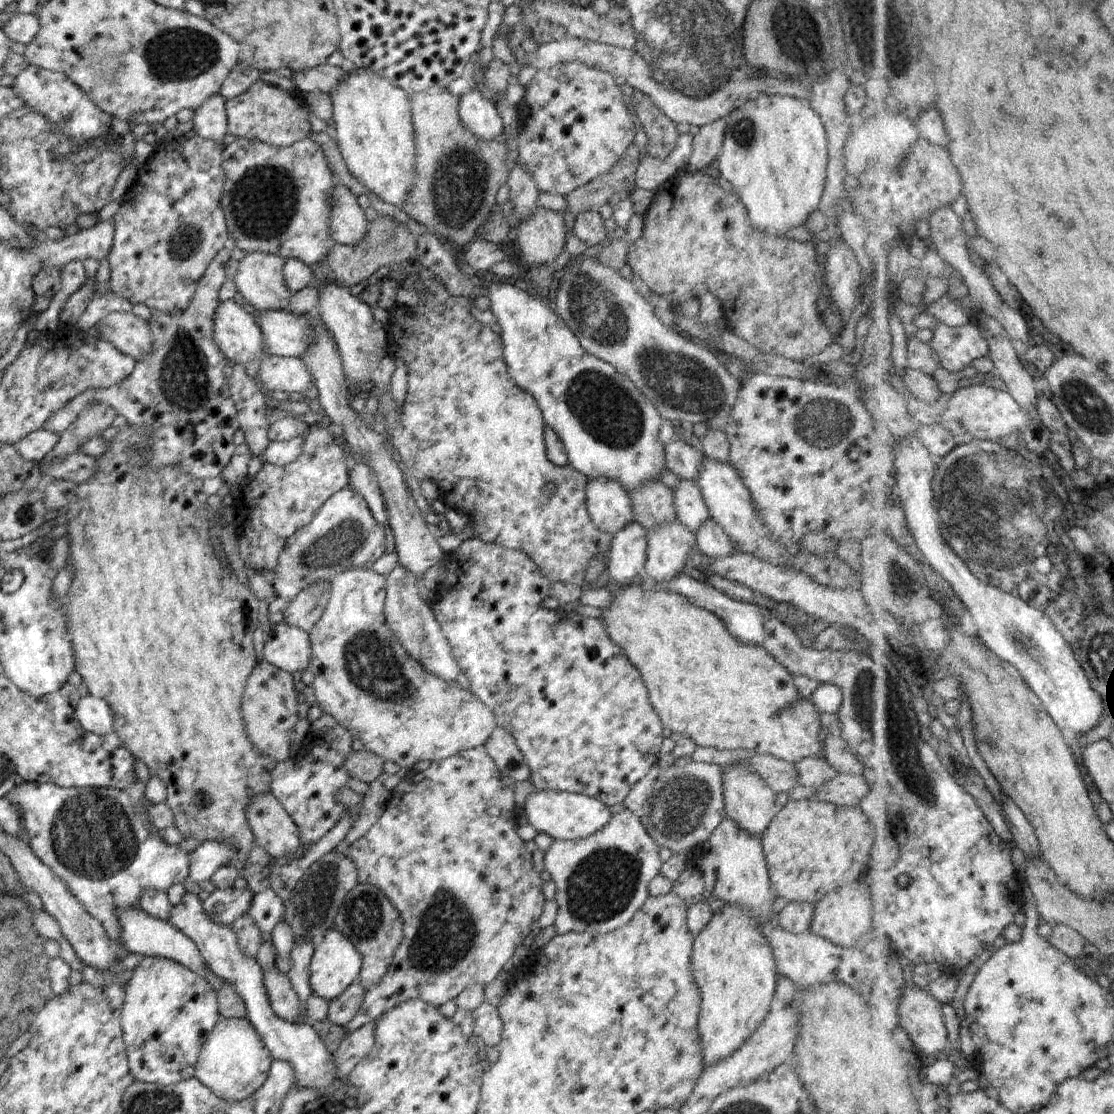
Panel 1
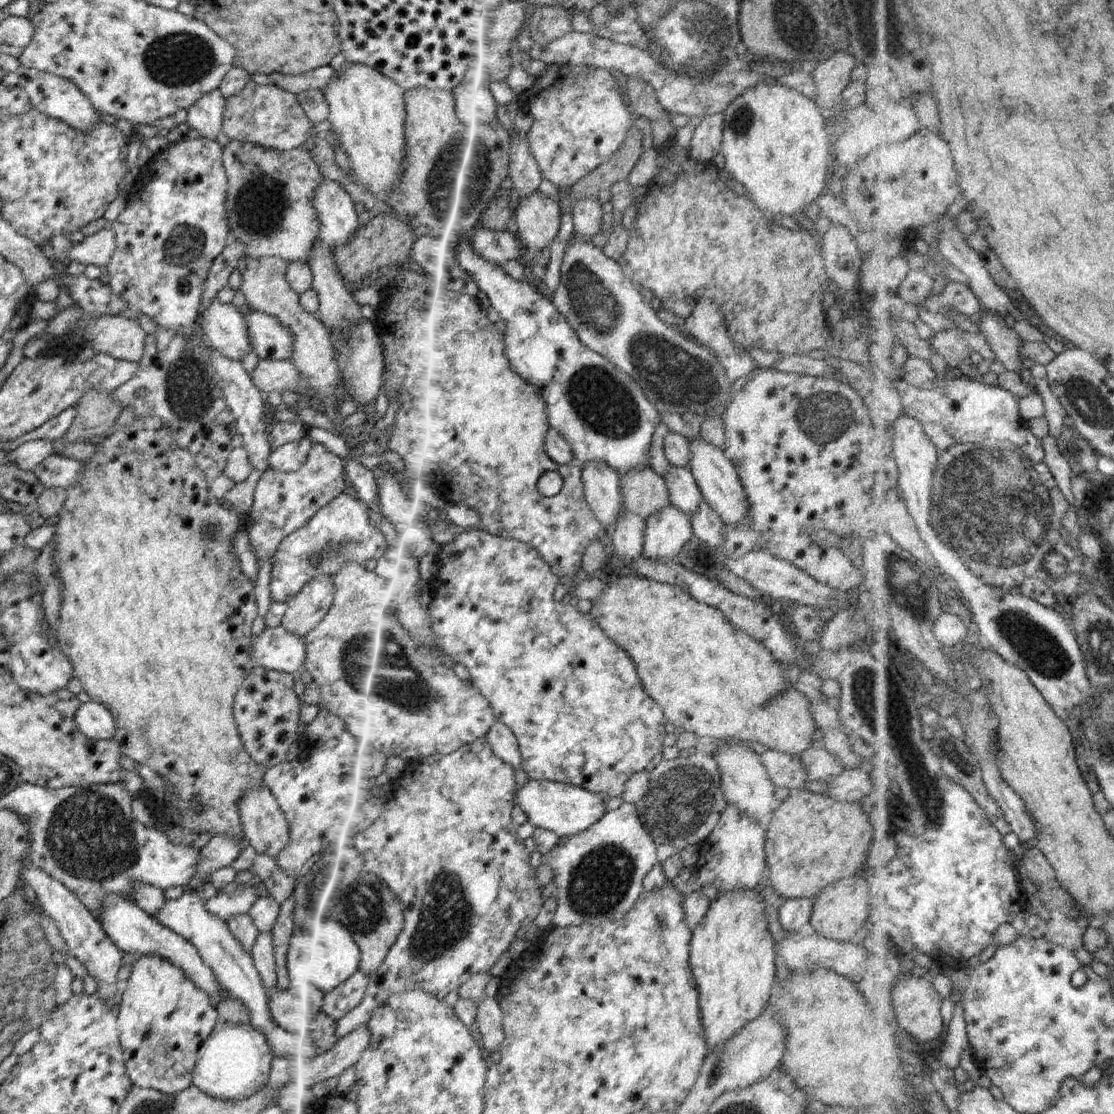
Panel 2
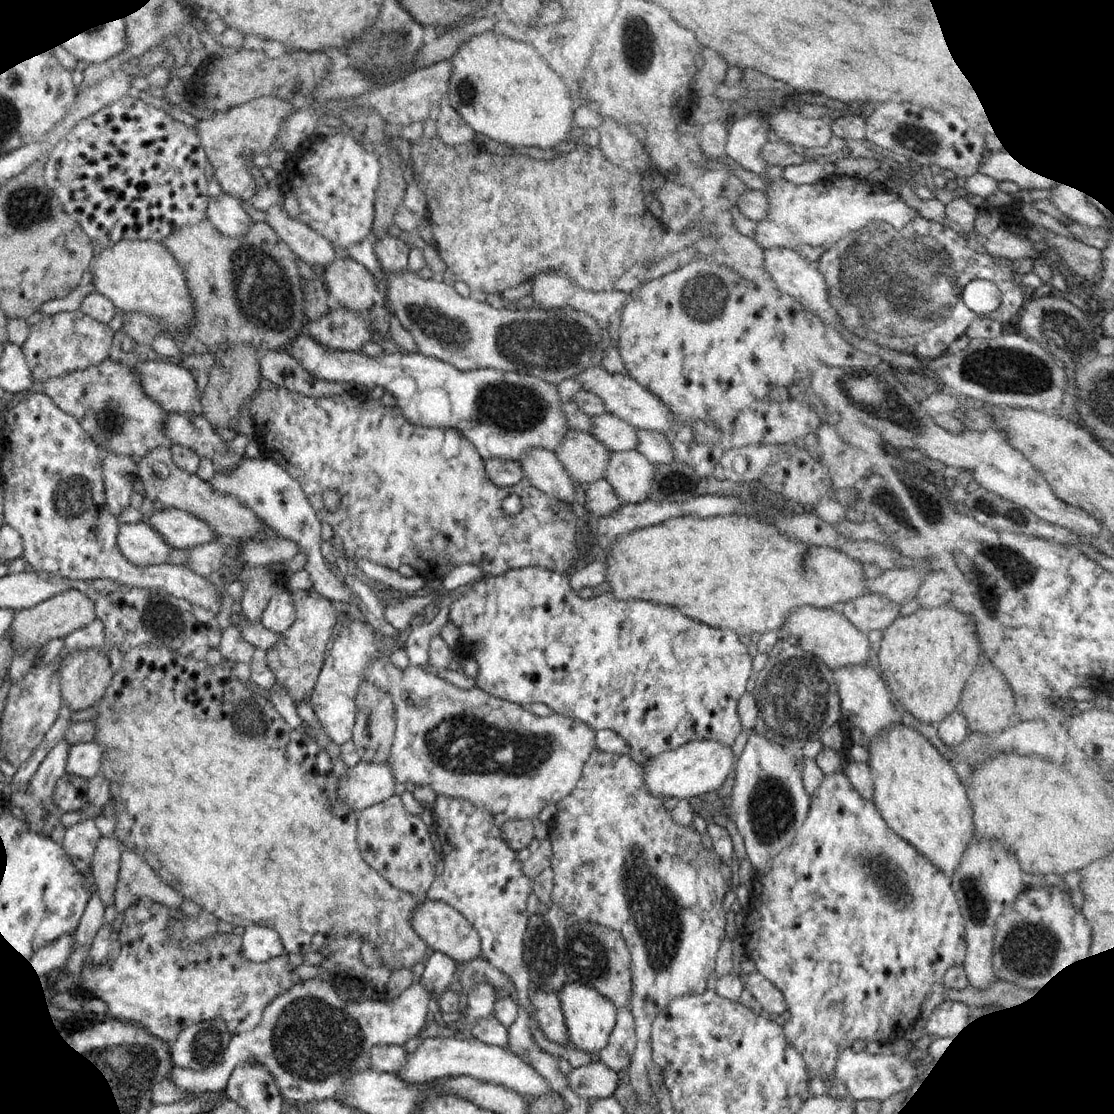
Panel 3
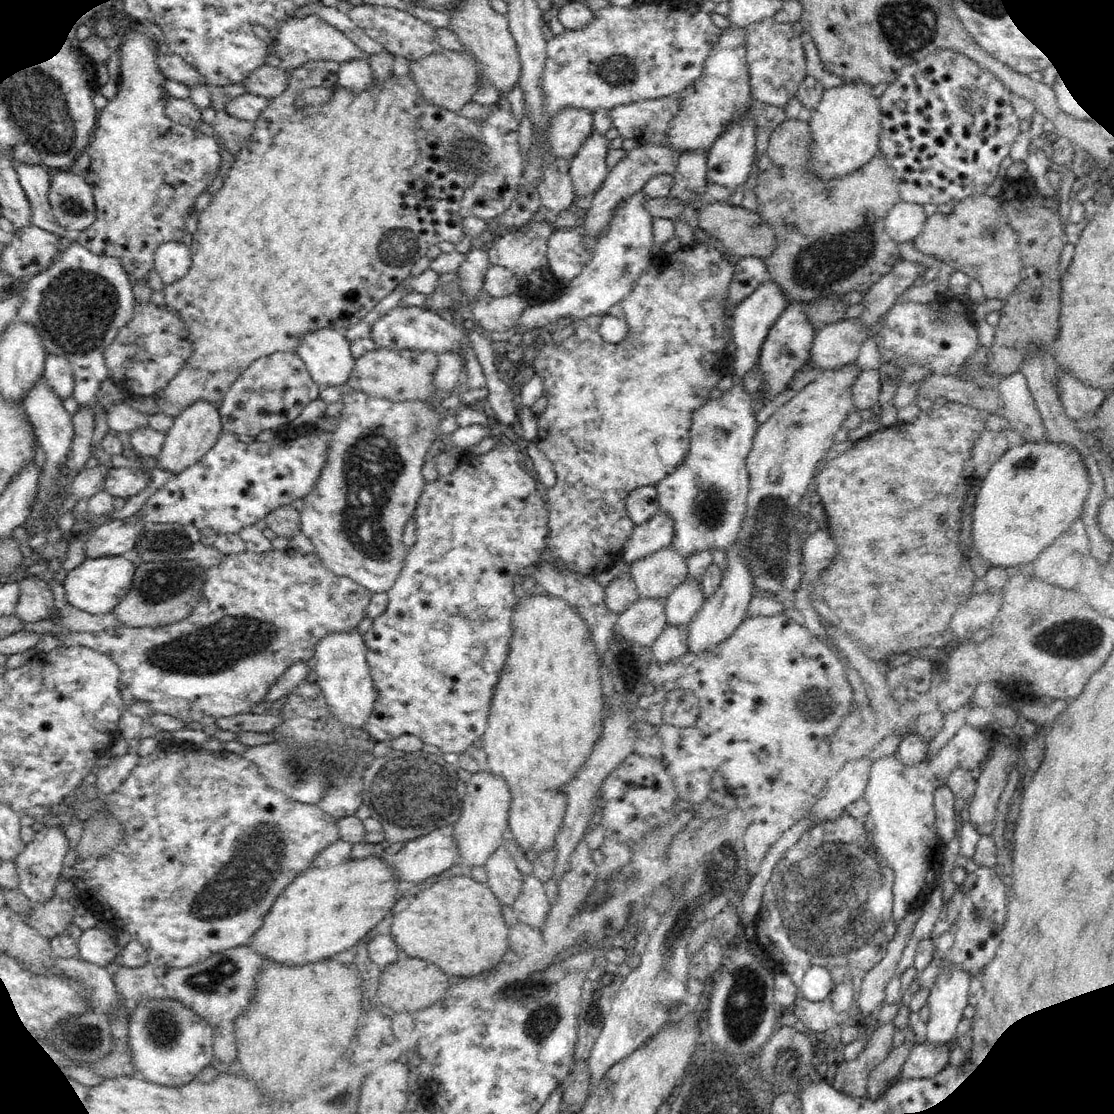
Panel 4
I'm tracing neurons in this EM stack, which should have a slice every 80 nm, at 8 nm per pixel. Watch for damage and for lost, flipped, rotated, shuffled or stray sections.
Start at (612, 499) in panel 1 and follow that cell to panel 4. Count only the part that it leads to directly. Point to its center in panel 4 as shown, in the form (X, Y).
(656, 534)

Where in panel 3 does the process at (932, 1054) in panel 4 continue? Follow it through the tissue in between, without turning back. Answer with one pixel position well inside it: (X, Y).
(1070, 196)

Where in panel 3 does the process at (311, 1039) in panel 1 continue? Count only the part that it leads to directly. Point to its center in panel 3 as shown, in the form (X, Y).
(436, 1058)

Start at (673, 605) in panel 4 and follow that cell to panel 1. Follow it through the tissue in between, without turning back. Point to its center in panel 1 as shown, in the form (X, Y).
(691, 510)

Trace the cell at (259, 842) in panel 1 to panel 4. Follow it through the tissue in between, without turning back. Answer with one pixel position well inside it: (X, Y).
(196, 429)

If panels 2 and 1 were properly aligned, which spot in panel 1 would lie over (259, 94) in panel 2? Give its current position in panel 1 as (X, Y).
(260, 89)

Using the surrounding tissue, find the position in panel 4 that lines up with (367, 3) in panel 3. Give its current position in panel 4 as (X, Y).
(1111, 368)

